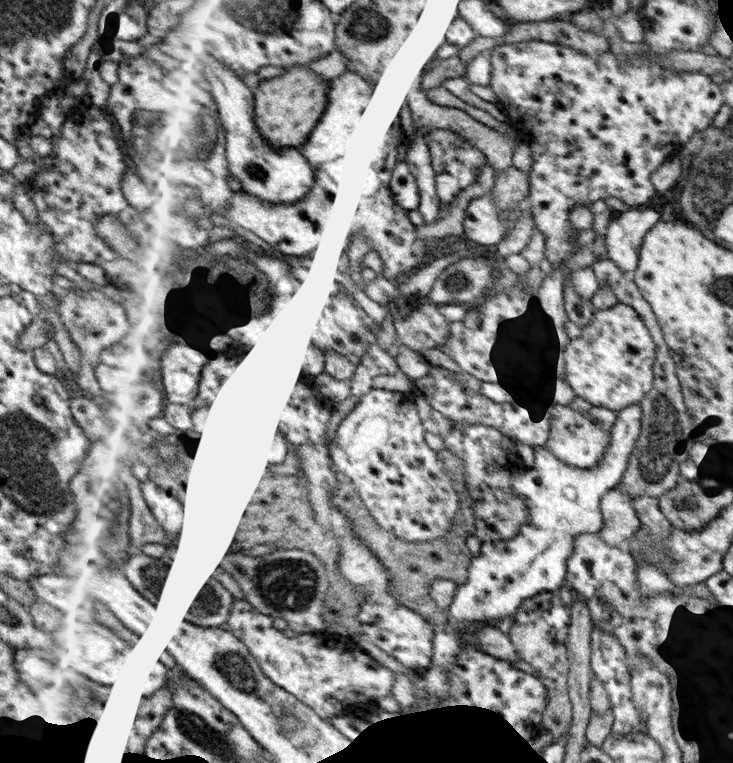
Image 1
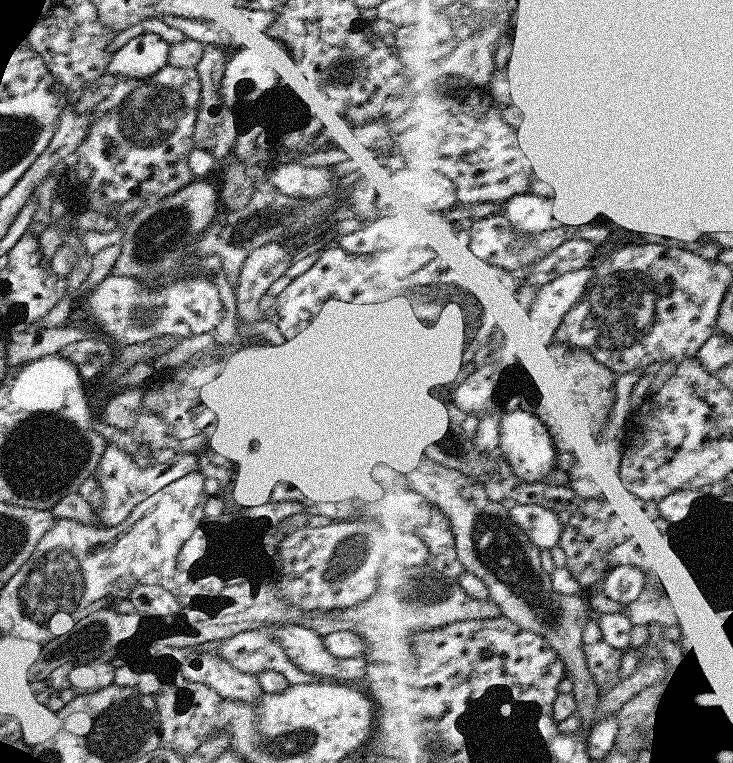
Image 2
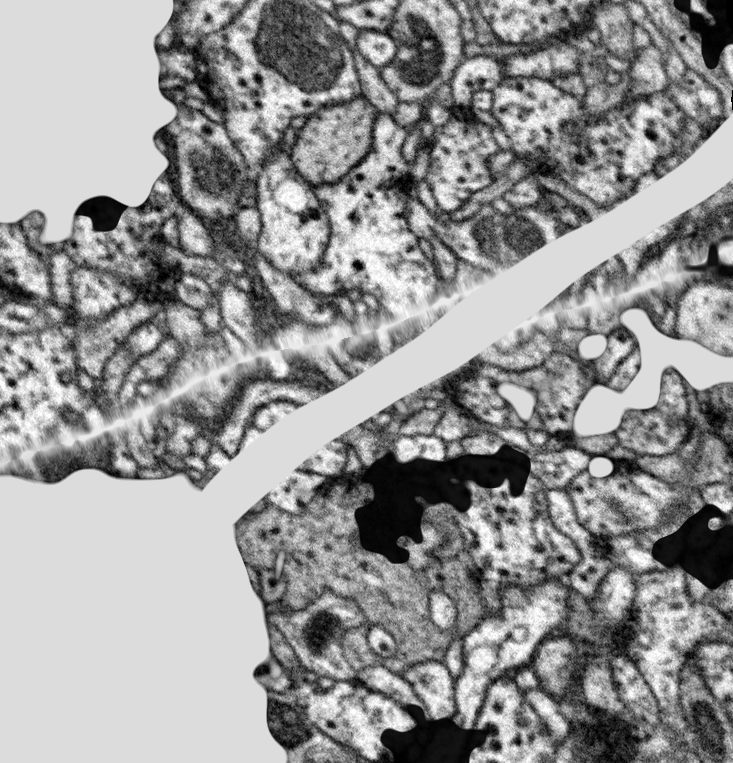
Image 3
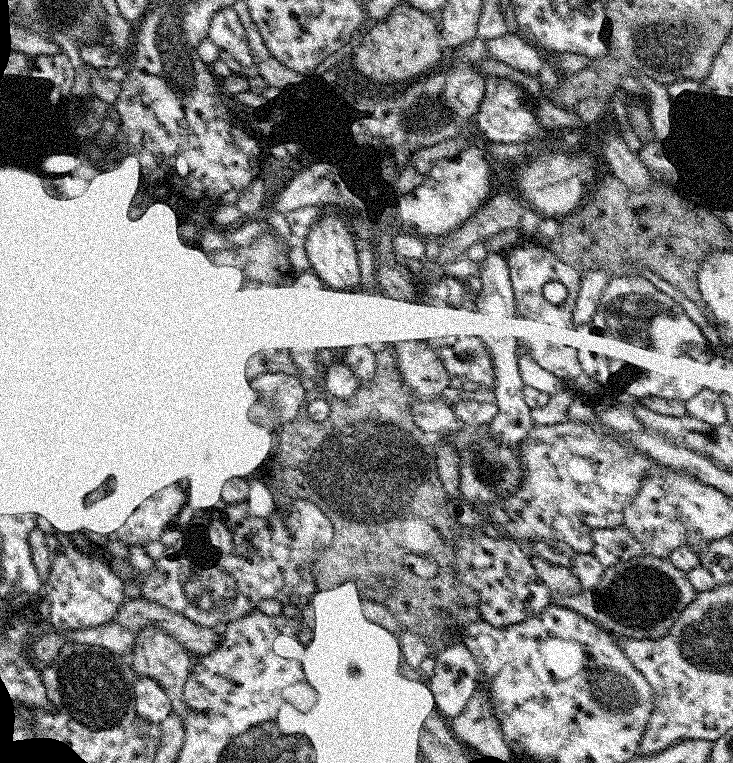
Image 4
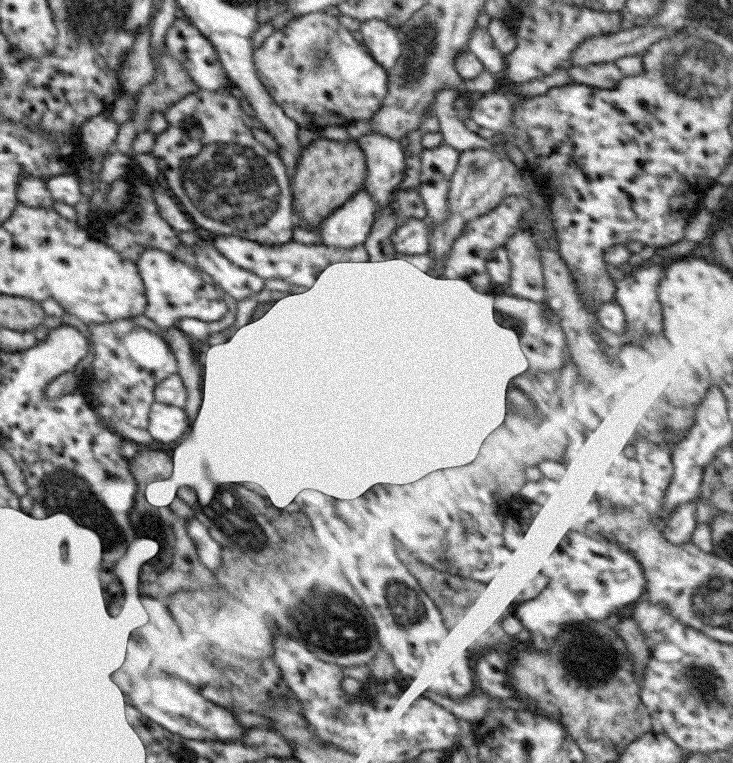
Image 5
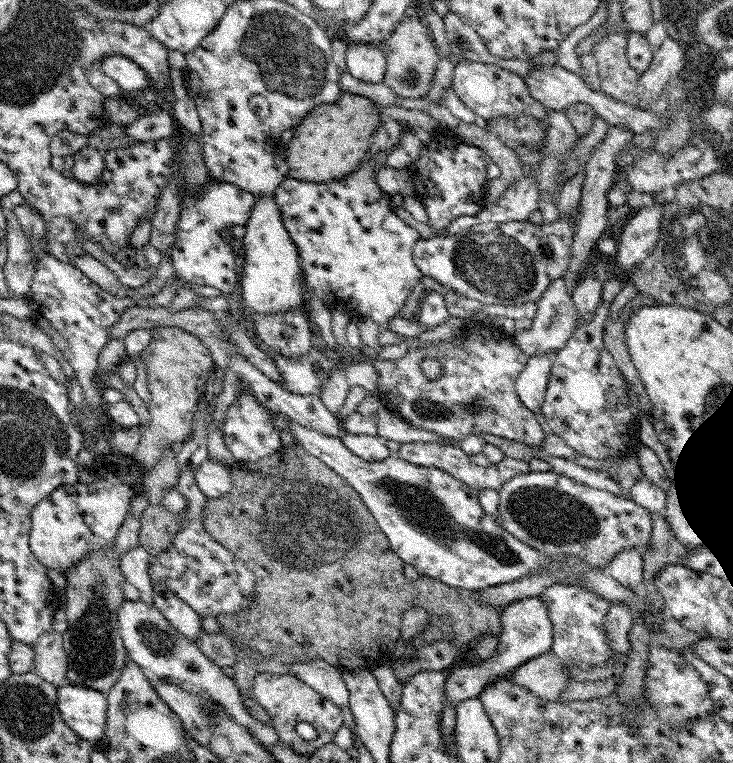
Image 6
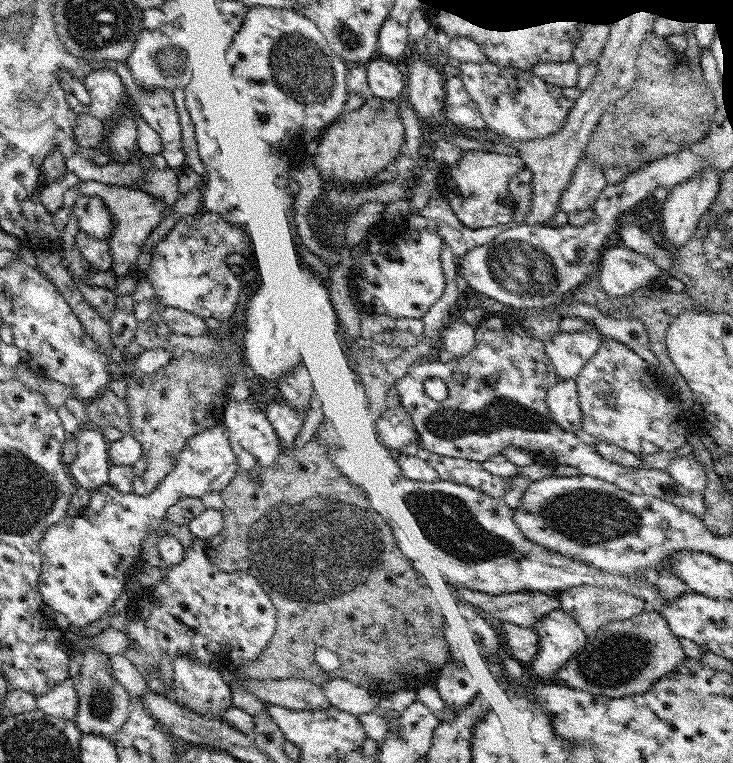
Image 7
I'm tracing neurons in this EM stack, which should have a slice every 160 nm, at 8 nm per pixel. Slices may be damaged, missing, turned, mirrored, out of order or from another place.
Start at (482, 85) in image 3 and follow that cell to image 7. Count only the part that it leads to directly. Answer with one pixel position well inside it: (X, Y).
(518, 105)

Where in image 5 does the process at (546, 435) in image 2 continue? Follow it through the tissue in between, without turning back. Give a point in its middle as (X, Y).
(350, 228)

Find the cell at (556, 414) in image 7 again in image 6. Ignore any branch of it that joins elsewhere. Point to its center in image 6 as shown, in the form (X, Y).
(532, 384)

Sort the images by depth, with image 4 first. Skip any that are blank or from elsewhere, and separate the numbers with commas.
4, 7, 6, 3, 1, 5, 2

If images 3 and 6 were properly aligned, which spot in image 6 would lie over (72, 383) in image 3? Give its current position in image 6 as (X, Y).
(47, 388)

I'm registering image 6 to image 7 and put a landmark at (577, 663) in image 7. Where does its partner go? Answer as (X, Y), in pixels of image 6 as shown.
(535, 658)

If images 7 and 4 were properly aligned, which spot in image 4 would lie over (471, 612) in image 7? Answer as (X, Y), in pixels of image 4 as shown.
(504, 547)

